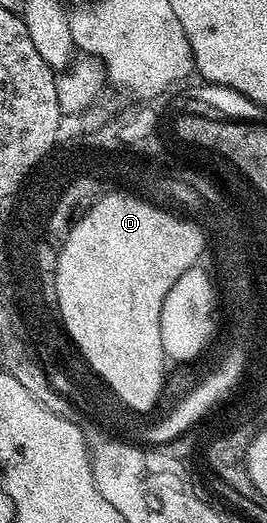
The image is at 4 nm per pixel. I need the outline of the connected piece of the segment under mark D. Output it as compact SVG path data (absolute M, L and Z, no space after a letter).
M107 192L95 203L92 210L87 211L82 218L76 222L69 236L65 240L64 247L58 255L56 272L59 273L59 299L61 300L61 313L67 314L67 326L75 333L77 344L83 346L92 361L100 366L107 374L107 378L113 379L117 394L122 394L124 406L137 404L148 404L151 406L151 398L155 398L155 390L159 390L159 297L163 290L171 285L171 278L179 274L183 262L191 259L191 251L197 246L197 236L191 226L183 226L183 217L154 201L143 196L136 196L131 192Z

